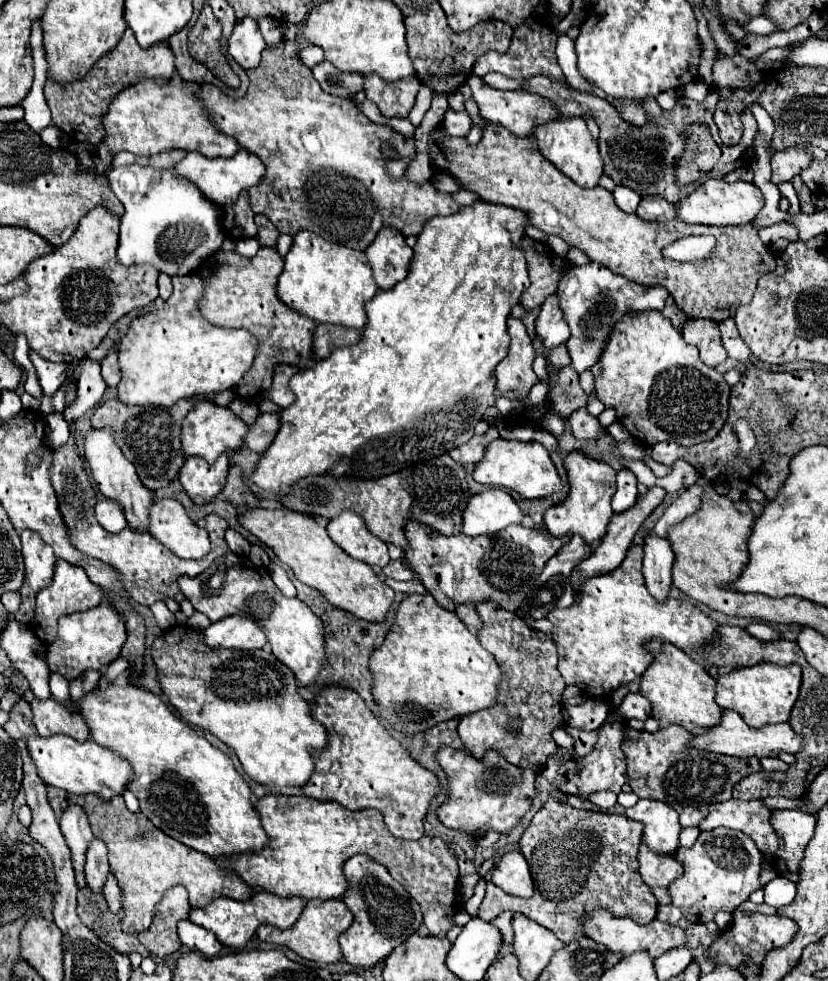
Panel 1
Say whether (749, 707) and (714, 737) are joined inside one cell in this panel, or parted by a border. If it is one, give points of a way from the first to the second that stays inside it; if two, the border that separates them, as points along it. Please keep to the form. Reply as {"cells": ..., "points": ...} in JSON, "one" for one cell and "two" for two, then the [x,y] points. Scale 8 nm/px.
{"cells":"two","points":[[722,709],[734,710],[753,728],[760,728],[761,726],[774,723],[788,723]]}

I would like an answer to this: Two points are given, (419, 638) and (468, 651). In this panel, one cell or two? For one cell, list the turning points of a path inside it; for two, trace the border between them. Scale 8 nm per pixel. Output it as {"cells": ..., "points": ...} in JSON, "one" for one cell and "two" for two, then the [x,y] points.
{"cells":"one","points":[[468,652]]}

